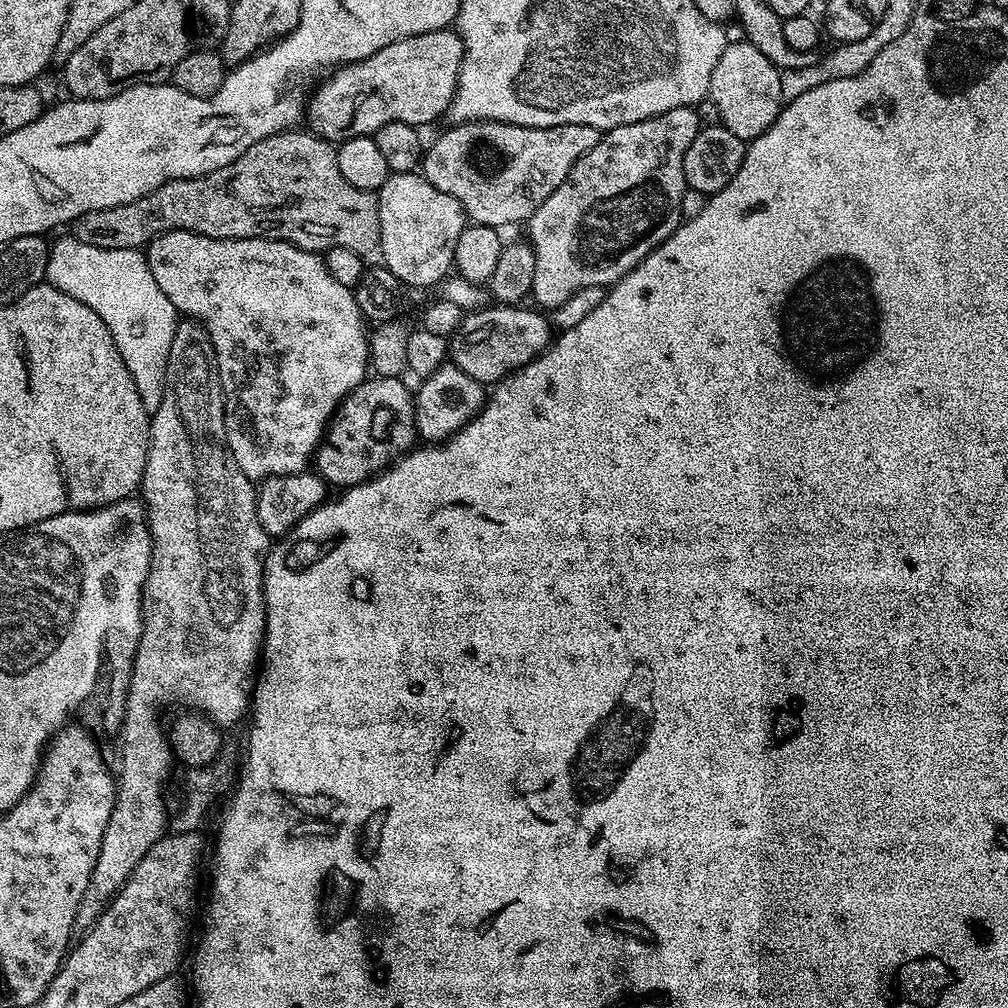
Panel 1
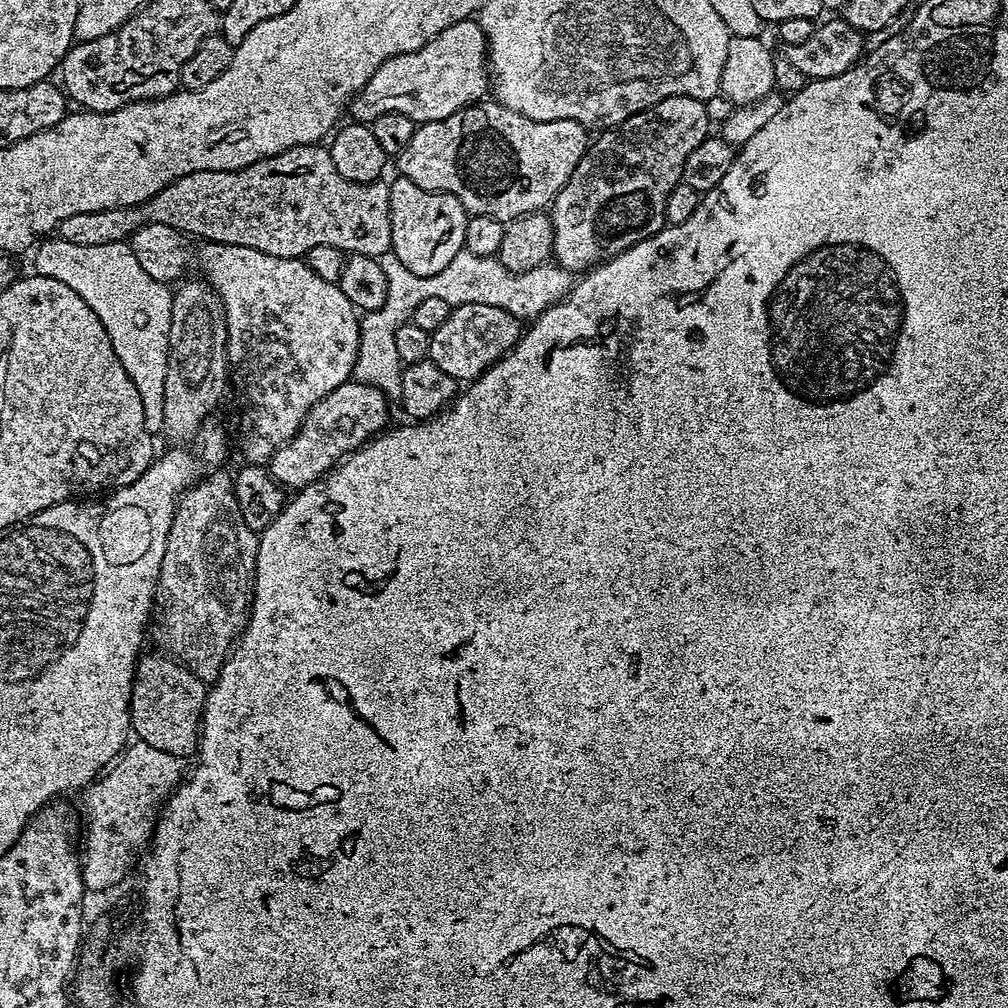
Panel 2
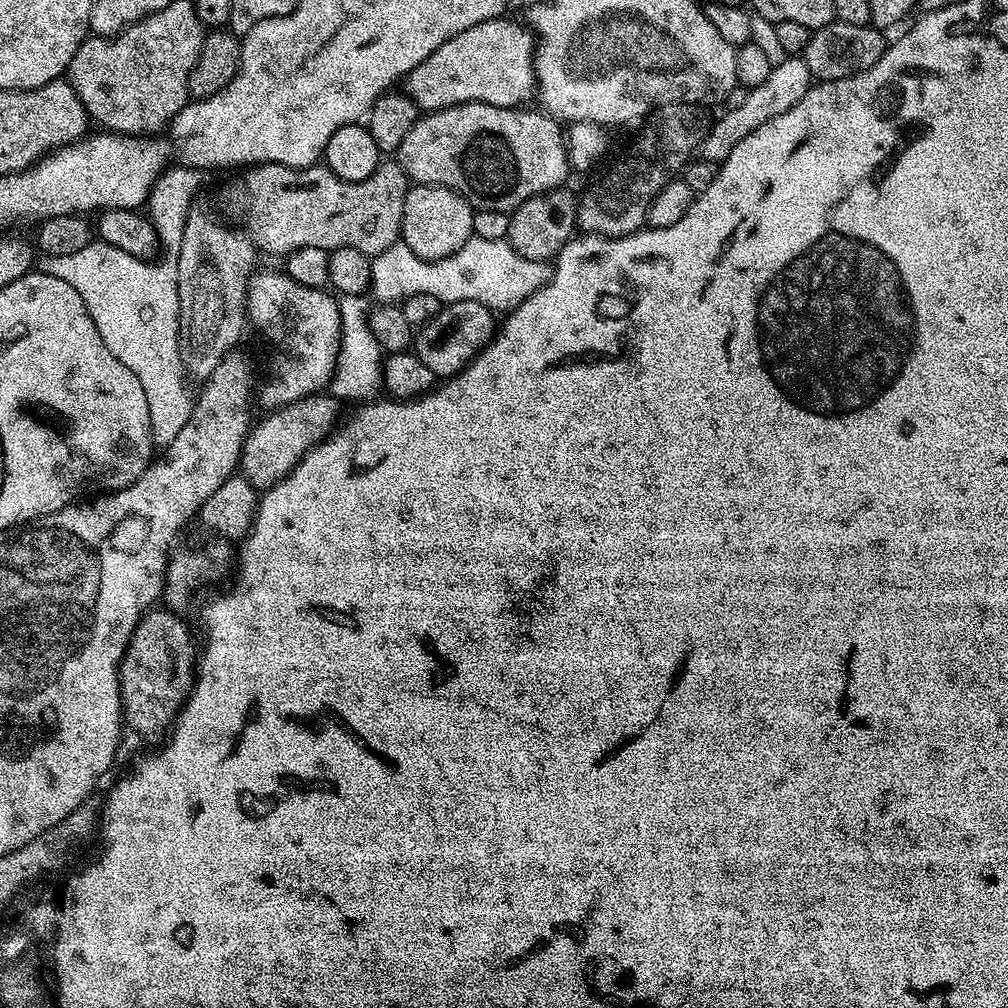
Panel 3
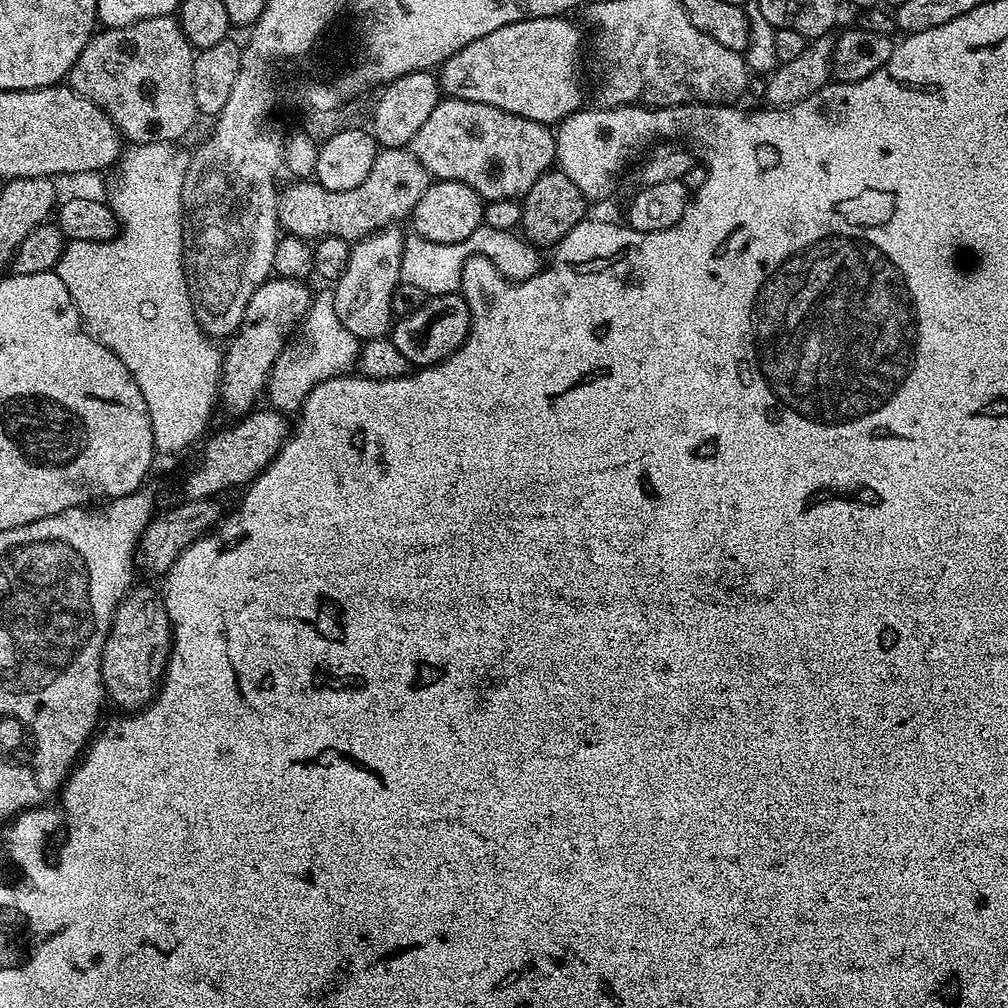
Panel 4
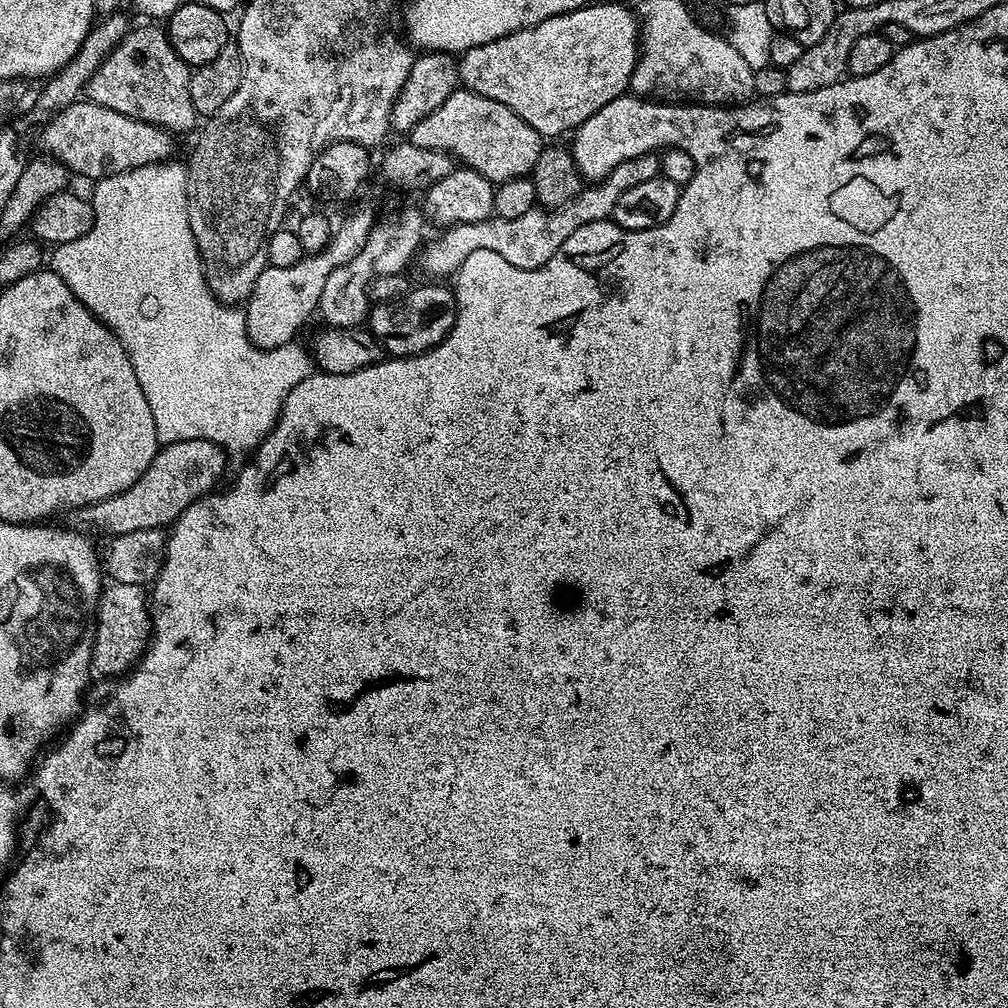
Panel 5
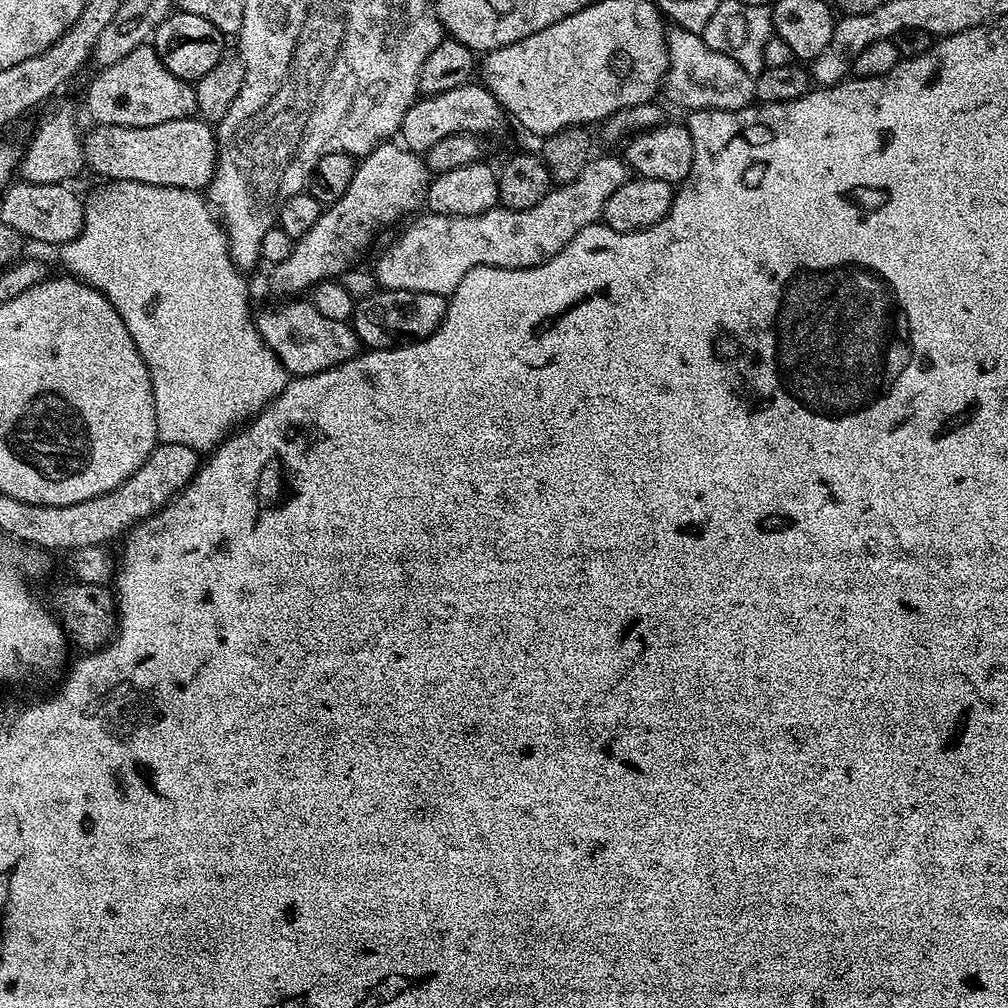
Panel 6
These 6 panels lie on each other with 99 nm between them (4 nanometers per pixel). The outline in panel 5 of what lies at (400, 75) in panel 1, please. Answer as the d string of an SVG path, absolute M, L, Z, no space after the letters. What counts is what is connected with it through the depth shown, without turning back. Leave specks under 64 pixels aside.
M589 2L585 8L546 18L546 22L538 22L494 42L466 50L458 60L460 83L467 91L482 94L482 98L502 102L502 106L514 110L518 118L534 126L541 137L560 136L563 132L571 133L579 128L586 118L590 118L590 114L598 114L606 102L614 102L614 98L629 91L641 40L641 25L629 5L627 8L624 4Z

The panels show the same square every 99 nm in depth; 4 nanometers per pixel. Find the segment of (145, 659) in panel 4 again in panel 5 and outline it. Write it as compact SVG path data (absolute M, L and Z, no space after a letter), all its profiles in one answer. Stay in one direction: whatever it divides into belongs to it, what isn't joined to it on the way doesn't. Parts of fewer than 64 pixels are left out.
M114 582L101 591L92 647L92 668L97 675L114 678L127 673L139 661L151 639L149 608L148 592L141 584Z

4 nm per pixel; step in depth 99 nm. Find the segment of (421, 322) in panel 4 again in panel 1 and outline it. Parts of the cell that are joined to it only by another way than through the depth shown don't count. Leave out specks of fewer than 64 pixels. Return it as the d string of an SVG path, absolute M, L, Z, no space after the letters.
M481 306L469 311L461 320L450 337L450 360L458 366L458 370L462 370L462 374L470 374L470 378L479 384L495 386L508 373L518 371L541 352L545 352L554 339L554 331L550 320L548 325L547 318L539 316L535 307L488 307Z

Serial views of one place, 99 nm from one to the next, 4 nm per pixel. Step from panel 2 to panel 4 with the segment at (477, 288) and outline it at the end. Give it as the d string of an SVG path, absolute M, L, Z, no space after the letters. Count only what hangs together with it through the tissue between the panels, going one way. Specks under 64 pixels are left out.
M481 226L463 242L430 242L415 234L404 237L404 257L400 259L400 271L403 283L418 286L427 296L441 296L451 292L460 292L460 279L464 263L471 256L484 256L500 271L505 280L513 282L535 276L542 267L540 256L535 247L529 246L515 231L494 230Z

